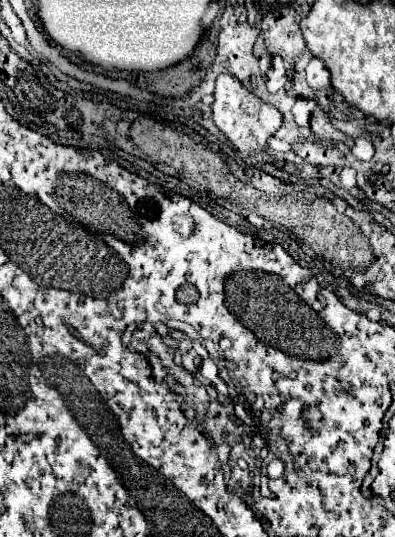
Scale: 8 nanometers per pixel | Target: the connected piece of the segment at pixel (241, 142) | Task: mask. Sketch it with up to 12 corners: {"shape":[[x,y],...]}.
{"shape":[[227,73],[215,125],[245,157],[263,151],[283,115]]}

